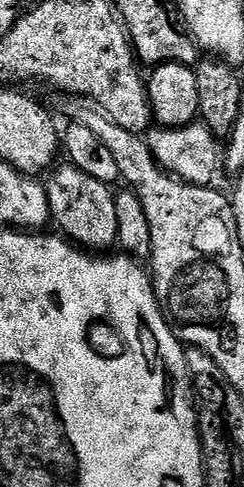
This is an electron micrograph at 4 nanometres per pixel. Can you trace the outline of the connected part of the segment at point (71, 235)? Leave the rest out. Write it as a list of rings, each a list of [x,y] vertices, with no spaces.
[[[58,165],[44,179],[50,219],[55,226],[57,222],[56,229],[74,246],[79,246],[86,252],[112,251],[118,245],[119,232],[118,217],[115,216],[117,195],[114,187],[110,183],[95,180],[95,176],[87,176],[87,172],[77,166],[64,165]]]

